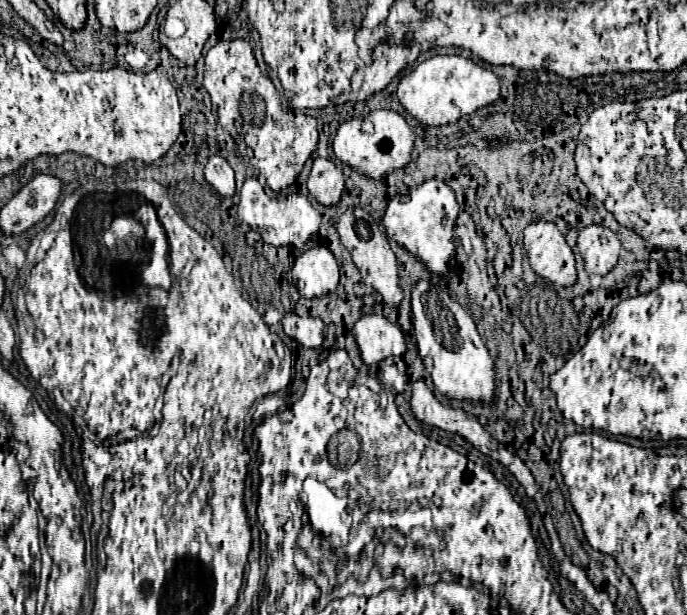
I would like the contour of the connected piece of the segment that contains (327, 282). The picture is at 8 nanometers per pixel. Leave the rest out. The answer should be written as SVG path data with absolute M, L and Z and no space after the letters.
M309 248L295 258L287 278L305 298L325 296L339 284L339 264L329 248Z

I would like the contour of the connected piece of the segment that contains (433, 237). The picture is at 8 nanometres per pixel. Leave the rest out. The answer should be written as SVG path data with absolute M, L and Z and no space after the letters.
M431 178L419 184L415 190L409 190L407 194L395 196L387 206L387 212L383 216L383 226L397 244L401 244L413 256L417 256L431 272L447 274L455 258L453 226L457 214L459 214L459 204L455 200L455 192L443 180Z

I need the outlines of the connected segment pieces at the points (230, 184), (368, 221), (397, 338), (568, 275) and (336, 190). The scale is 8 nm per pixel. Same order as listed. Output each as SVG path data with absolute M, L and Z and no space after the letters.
M209 156L205 164L205 180L221 194L221 196L233 196L235 194L235 176L233 168L227 164L221 156Z
M359 206L347 208L337 222L337 232L341 236L341 244L351 252L351 258L353 258L355 266L359 268L363 282L371 284L383 296L383 300L387 304L399 306L399 302L403 300L403 292L399 288L399 278L397 278L397 258L395 258L387 238L379 230L377 222L369 216L369 212L365 212Z
M365 314L361 316L355 326L353 326L353 336L357 340L357 346L361 350L361 358L365 364L377 364L389 356L401 356L407 350L407 340L405 334L401 332L399 324L389 322L385 316L381 314Z
M531 222L523 230L523 242L531 268L541 278L547 278L559 286L571 286L577 280L573 252L553 222Z
M315 158L307 178L309 194L323 206L333 206L343 194L343 172L327 158Z

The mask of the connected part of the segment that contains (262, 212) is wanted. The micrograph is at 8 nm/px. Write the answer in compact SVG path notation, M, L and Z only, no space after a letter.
M247 178L241 188L241 200L239 200L239 218L249 224L253 230L261 234L261 238L271 246L295 246L301 248L311 234L319 230L321 214L313 208L307 196L293 194L287 198L269 198L263 190L263 186L257 182L257 178Z

